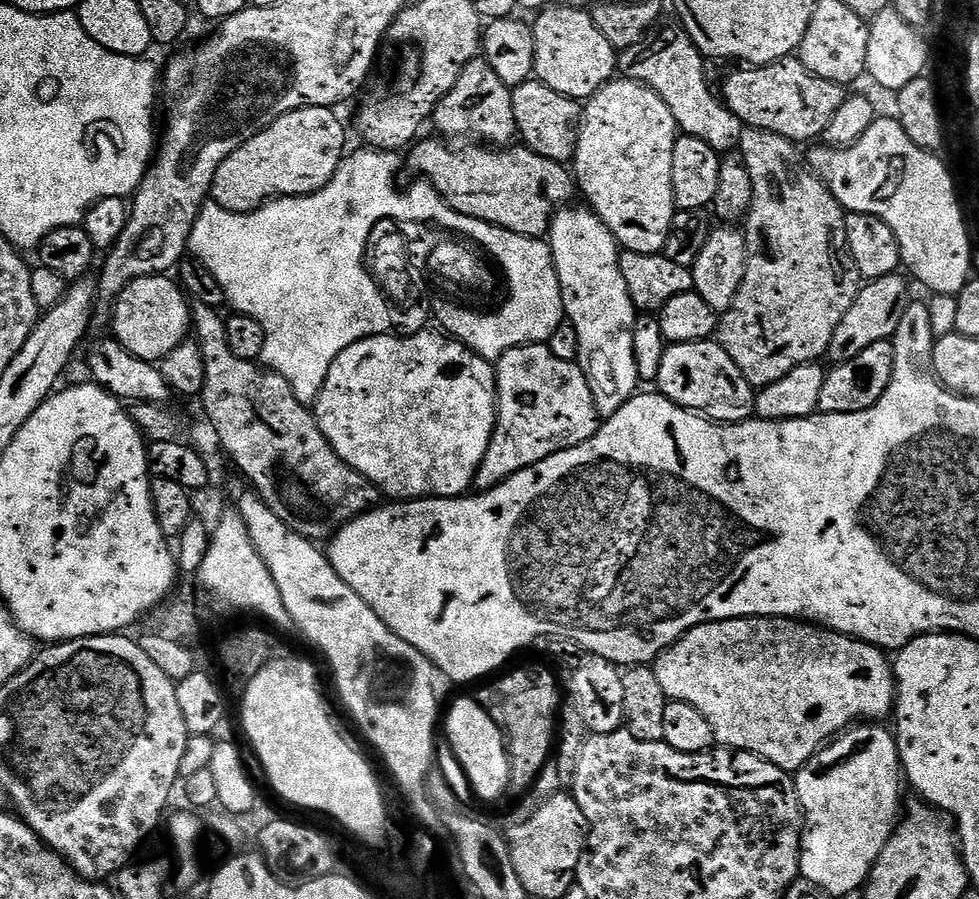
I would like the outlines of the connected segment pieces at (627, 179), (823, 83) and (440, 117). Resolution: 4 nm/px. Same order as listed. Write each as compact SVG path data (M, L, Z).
M613 78L583 105L580 137L574 157L574 180L584 191L587 205L614 234L621 249L638 254L660 254L678 211L672 185L674 146L678 129L670 106L652 88L636 80Z
M799 58L775 60L772 64L744 66L741 69L741 72L732 72L725 78L724 92L722 91L724 103L747 127L770 130L774 134L782 134L782 138L793 142L801 142L800 140L819 141L816 139L827 133L830 118L834 118L834 114L838 114L838 106L842 106L846 95L845 85L830 82L826 78L818 78L818 74L806 70L806 66Z
M474 59L462 70L454 88L438 102L432 112L430 124L444 138L465 136L465 141L479 142L484 146L511 145L518 136L514 122L512 89L506 86L506 82L502 82L502 78L498 78L494 66L488 64L487 60Z

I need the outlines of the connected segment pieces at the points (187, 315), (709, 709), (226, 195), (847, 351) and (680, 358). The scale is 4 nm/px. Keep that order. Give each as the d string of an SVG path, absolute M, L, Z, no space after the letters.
M171 275L143 276L130 282L110 308L111 335L130 354L159 362L189 335L192 328L190 300Z
M744 616L740 620L714 620L711 624L700 624L696 628L692 628L688 632L685 632L679 640L676 640L673 644L668 645L654 661L654 667L658 674L658 682L662 682L662 690L668 695L669 700L677 700L678 702L686 702L690 706L694 706L698 710L702 710L702 715L706 718L706 722L710 722L710 730L714 730L714 738L716 744L725 748L738 748L741 752L753 752L755 756L765 756L770 762L774 762L774 766L778 766L782 770L791 772L793 774L799 772L800 767L810 759L815 752L819 752L825 744L829 743L837 734L853 727L857 722L876 722L884 716L893 711L896 702L896 673L894 671L893 661L890 659L889 653L885 649L878 647L876 644L867 644L864 640L858 640L854 636L847 636L841 632L831 632L829 628L821 628L818 624L811 622L805 622L803 620L797 620L795 618L789 618L786 616Z
M299 108L293 112L282 114L282 118L278 118L270 126L266 126L266 130L262 130L257 136L250 138L250 142L238 146L238 150L234 150L234 154L230 154L230 158L226 158L226 162L222 162L218 166L218 174L214 174L214 182L210 193L211 203L222 206L228 212L254 212L257 208L267 204L269 200L274 200L281 196L309 196L312 192L322 190L328 185L330 178L334 178L338 166L344 161L346 155L344 143L347 142L348 136L344 133L343 122L335 116L336 114L331 108Z
M897 274L869 280L861 287L854 298L850 310L842 314L842 322L838 322L838 330L834 330L834 338L830 338L826 356L832 364L841 364L854 354L862 354L866 346L874 342L891 340L898 330L898 322L902 322L902 314L906 314L906 306L910 303L908 284L903 280L903 275Z
M715 339L668 344L654 384L660 395L678 406L699 412L701 416L722 424L739 424L754 412L752 384L744 377L742 370L738 370L734 358L730 358L730 354L726 354Z

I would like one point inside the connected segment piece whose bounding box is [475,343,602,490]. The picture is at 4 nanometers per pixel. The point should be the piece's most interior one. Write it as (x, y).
(544, 404)

